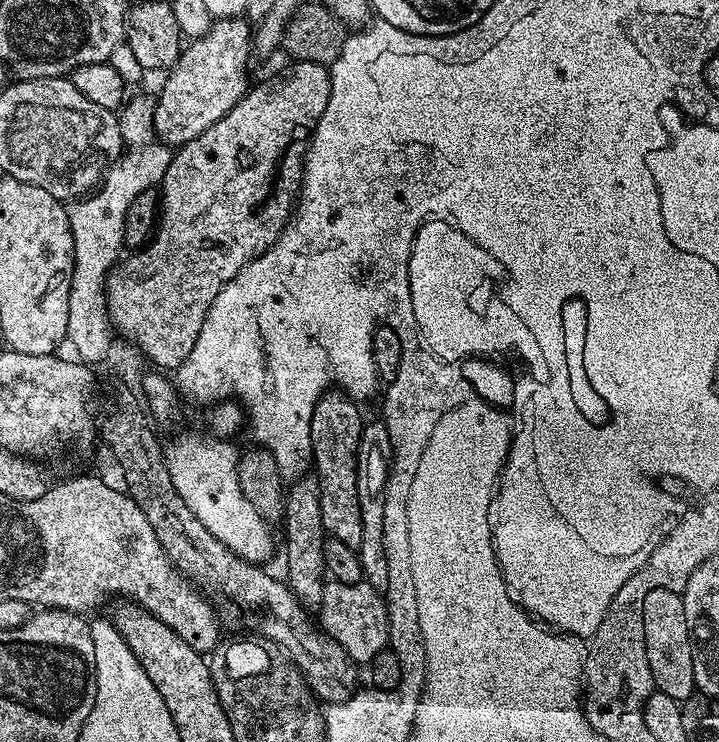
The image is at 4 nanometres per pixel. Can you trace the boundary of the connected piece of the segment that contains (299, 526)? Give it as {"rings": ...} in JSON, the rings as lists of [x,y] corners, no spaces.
{"rings":[[[306,472],[293,479],[289,490],[287,487],[286,504],[284,506],[284,522],[286,524],[286,575],[287,583],[292,589],[295,597],[295,601],[305,609],[314,610],[321,604],[321,596],[324,593],[324,542],[326,539],[326,533],[324,530],[324,523],[322,522],[321,512],[321,498],[320,487],[318,486],[315,473]]]}

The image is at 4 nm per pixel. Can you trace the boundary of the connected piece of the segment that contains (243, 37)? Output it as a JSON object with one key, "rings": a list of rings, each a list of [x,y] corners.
{"rings":[[[247,19],[216,20],[204,36],[193,39],[188,45],[167,73],[164,89],[155,97],[155,135],[169,146],[185,144],[210,130],[250,87],[248,55],[254,52],[254,28]]]}

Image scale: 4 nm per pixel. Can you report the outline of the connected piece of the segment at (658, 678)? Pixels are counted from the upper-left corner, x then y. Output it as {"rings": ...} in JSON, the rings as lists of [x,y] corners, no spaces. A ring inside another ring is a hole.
{"rings":[[[655,588],[640,603],[640,624],[644,628],[642,658],[650,666],[655,691],[670,694],[670,698],[686,701],[697,691],[692,665],[692,637],[688,634],[684,598],[671,588]]]}

